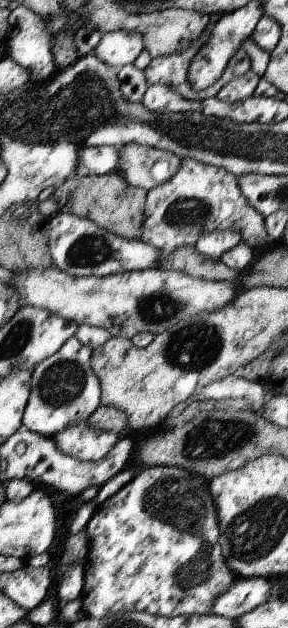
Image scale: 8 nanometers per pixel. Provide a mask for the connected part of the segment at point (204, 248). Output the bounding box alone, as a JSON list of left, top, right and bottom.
[194,228,242,261]

